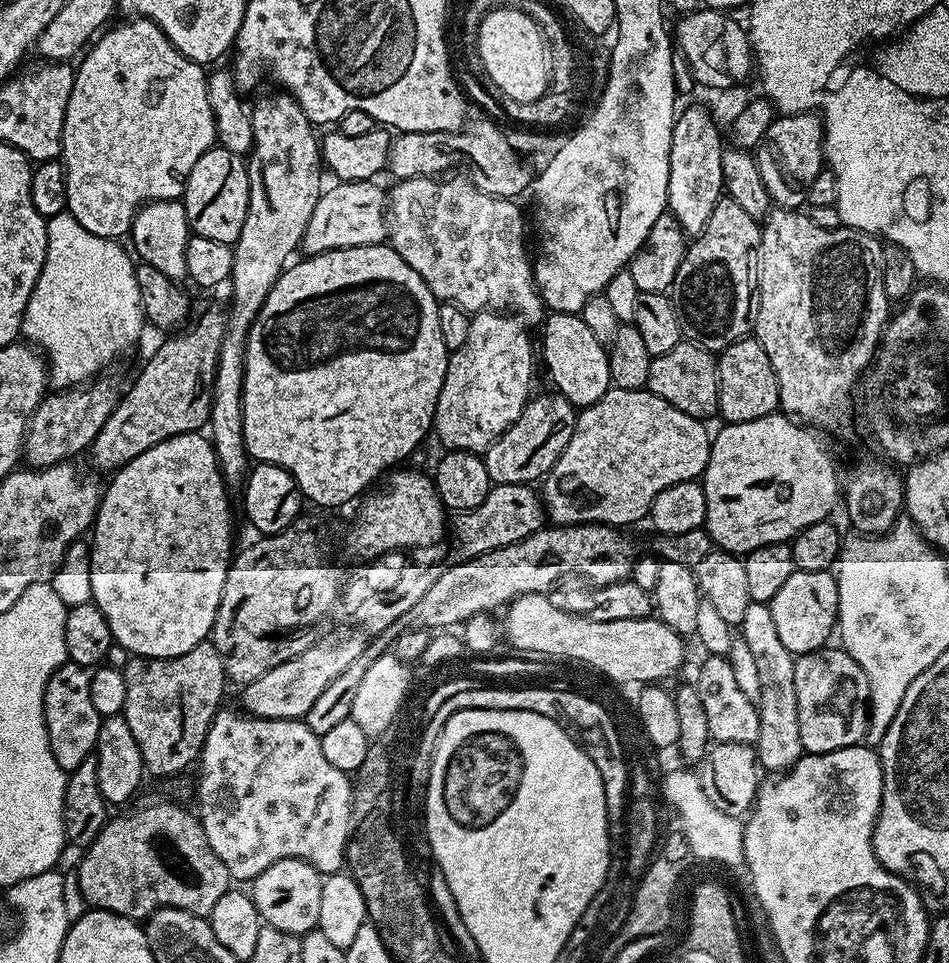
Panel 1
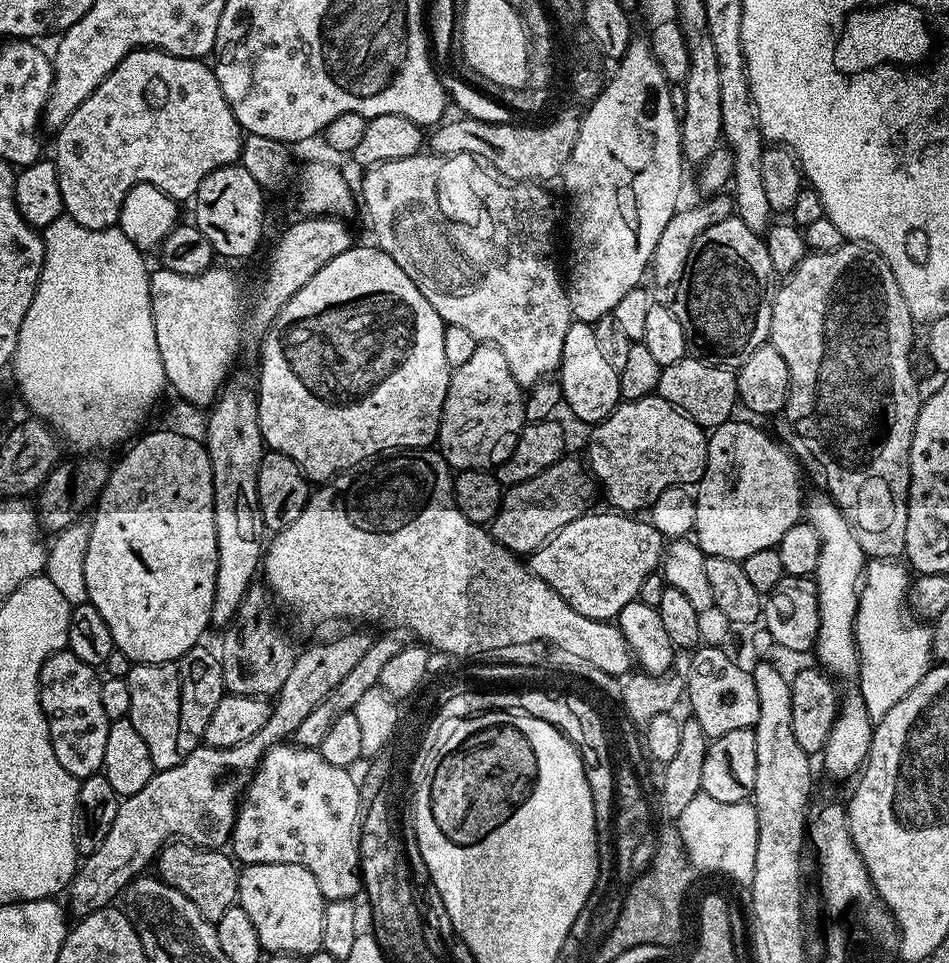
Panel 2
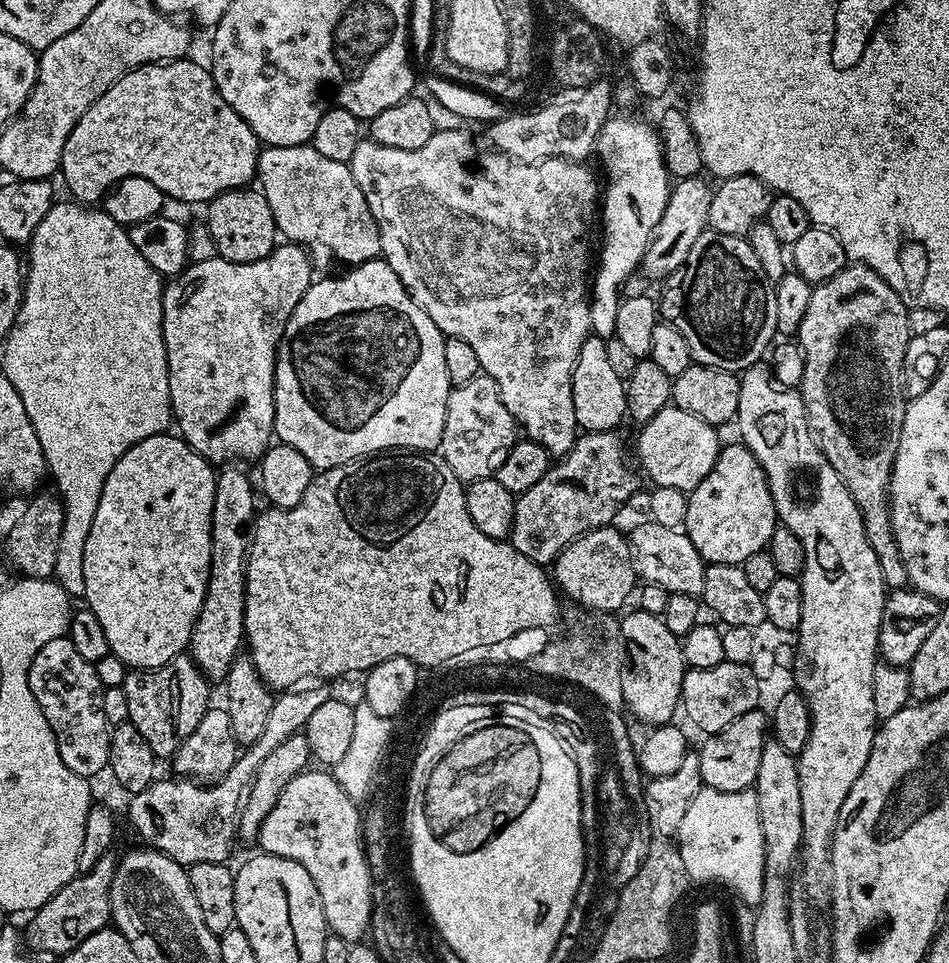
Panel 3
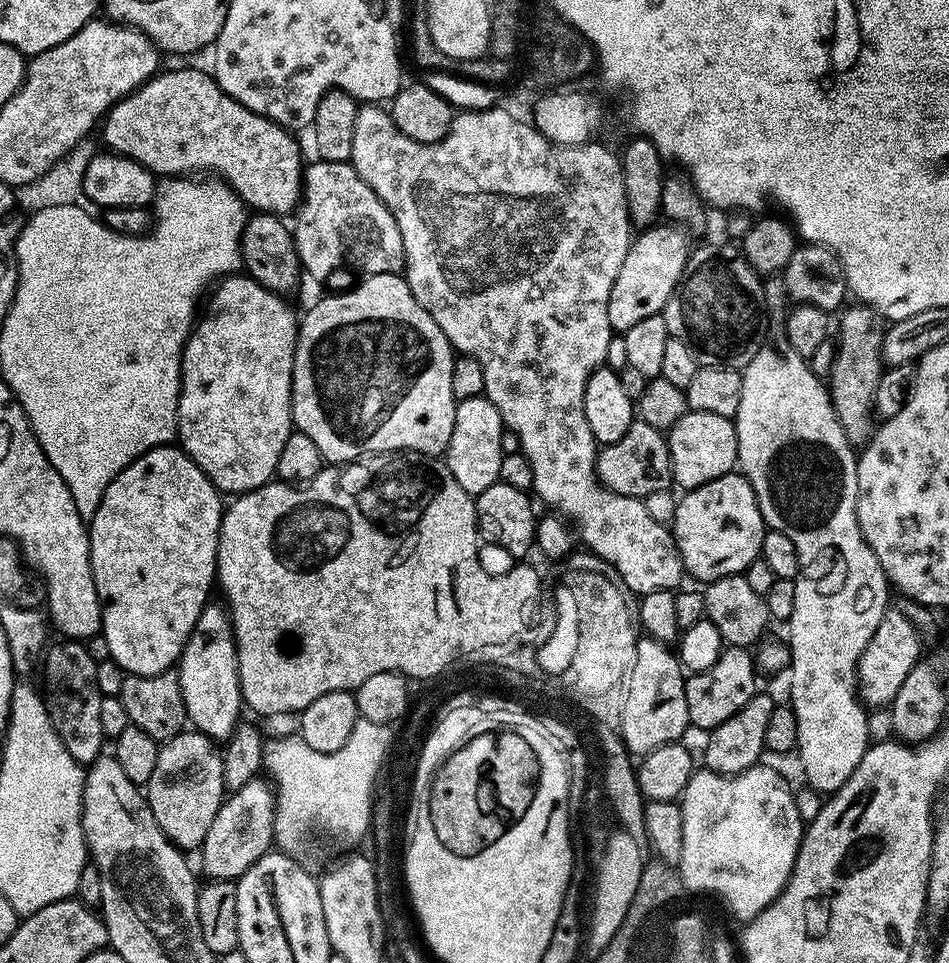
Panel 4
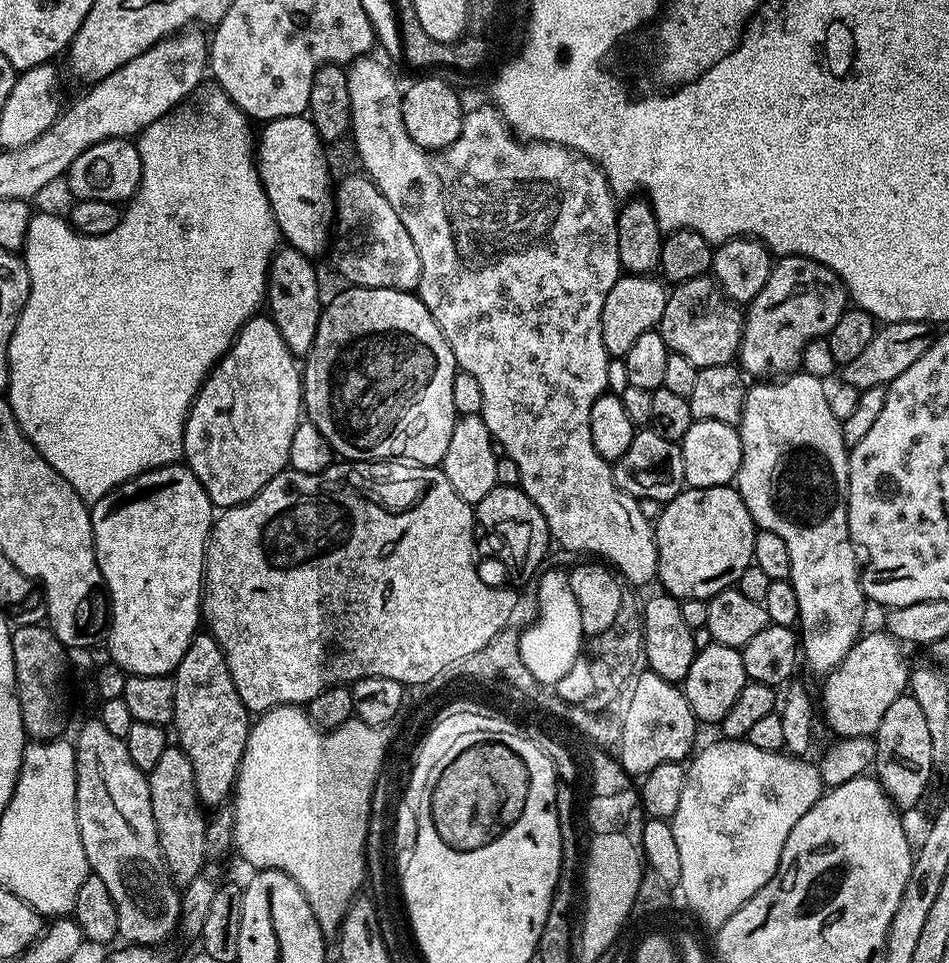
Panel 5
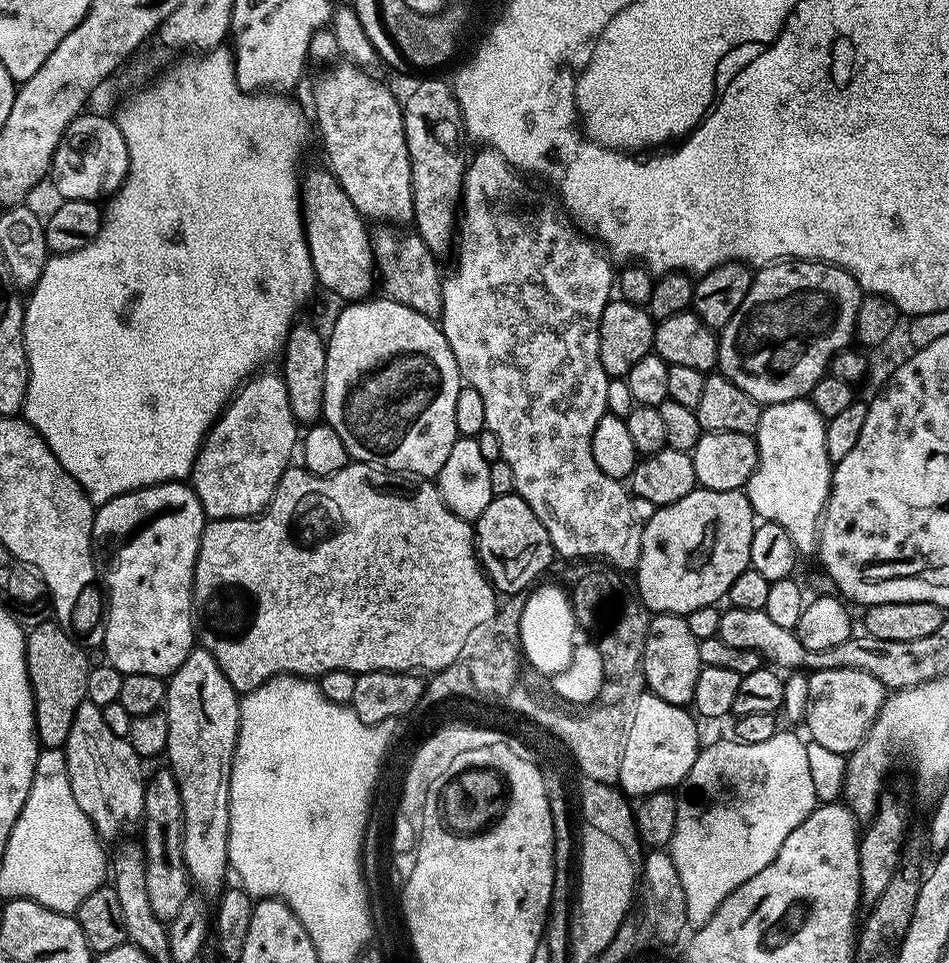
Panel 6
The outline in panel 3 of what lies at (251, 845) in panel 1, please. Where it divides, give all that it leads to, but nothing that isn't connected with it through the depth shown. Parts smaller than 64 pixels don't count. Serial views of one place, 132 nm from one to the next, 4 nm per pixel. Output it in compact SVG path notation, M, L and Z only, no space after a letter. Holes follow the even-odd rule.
M305 770L290 778L290 782L286 782L286 790L278 794L274 810L266 814L260 827L259 851L298 862L298 866L314 878L314 886L318 886L318 898L322 898L329 933L349 942L360 942L363 936L365 939L369 935L372 923L372 876L368 873L368 859L364 856L362 812L356 809L359 808L357 801L351 800L346 790L342 790L331 771L312 771Z

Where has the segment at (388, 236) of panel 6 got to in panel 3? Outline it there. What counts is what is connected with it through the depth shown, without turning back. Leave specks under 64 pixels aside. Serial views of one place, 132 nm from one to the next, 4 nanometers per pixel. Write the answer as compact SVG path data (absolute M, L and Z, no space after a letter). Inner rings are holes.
M299 144L265 147L258 158L256 171L259 191L263 192L266 202L270 202L277 233L285 241L307 249L313 265L320 266L328 252L334 259L341 260L344 266L365 264L367 260L377 259L381 255L380 225L376 223L374 214L370 214L370 206L366 206L366 198L362 190L358 190L358 182L354 182L354 174L348 164L334 162L334 158L322 158L318 150L308 144Z

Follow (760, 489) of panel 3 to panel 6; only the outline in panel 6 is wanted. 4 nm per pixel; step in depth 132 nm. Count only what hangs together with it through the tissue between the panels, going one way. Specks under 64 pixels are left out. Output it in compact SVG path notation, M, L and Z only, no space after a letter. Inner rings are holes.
M698 486L686 498L678 498L678 502L659 505L654 518L643 521L640 529L640 557L634 569L640 604L652 614L685 618L702 606L719 605L734 578L750 567L750 538L756 525L752 503L743 491L715 492Z

